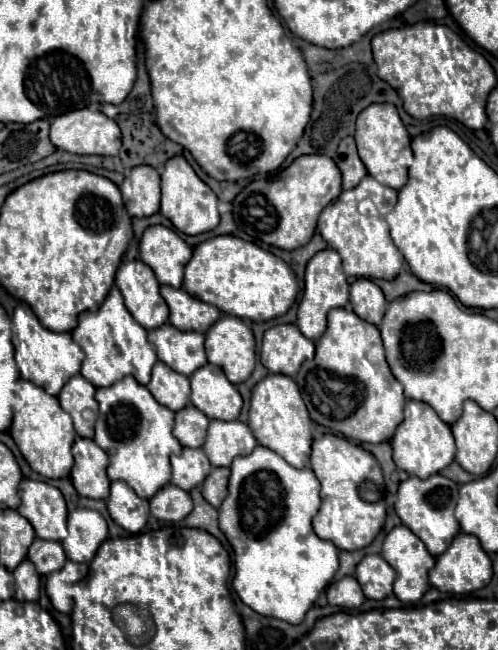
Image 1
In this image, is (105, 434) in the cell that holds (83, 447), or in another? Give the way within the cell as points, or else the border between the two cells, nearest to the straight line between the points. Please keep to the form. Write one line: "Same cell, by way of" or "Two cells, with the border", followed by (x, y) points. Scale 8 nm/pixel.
Two cells, with the border (93, 439), (96, 441), (96, 444), (98, 444), (98, 446), (102, 448), (102, 450), (105, 450)

